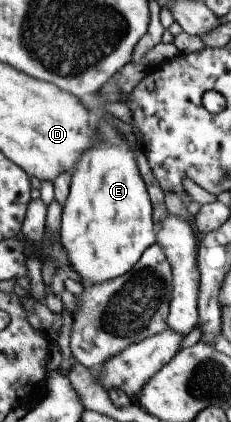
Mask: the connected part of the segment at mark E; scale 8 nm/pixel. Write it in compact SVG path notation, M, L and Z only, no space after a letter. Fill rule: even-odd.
M102 117L99 129L101 140L93 149L85 152L72 174L71 191L63 206L61 241L69 256L69 264L81 280L88 285L99 285L124 276L137 266L142 255L157 243L157 231L153 219L153 201L149 188L138 168L137 156L129 141L115 128L113 121Z

